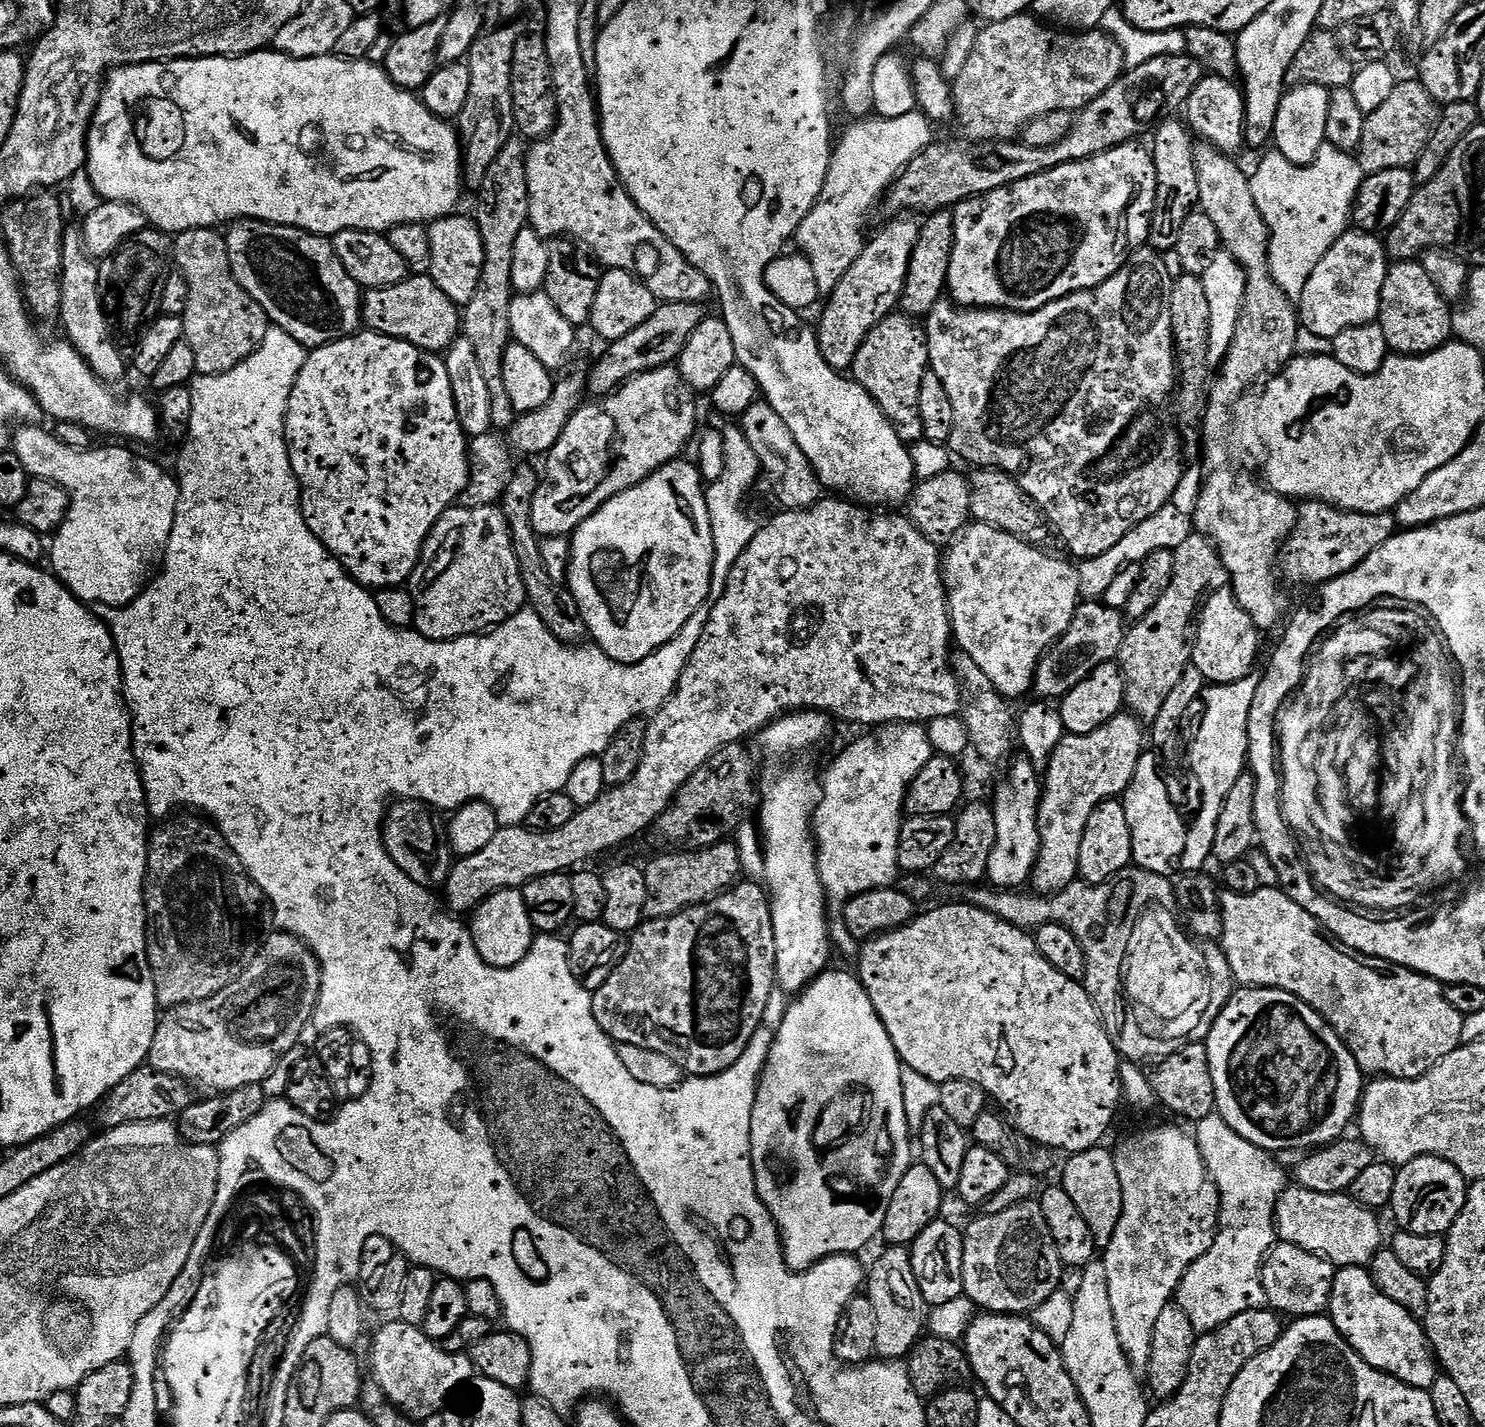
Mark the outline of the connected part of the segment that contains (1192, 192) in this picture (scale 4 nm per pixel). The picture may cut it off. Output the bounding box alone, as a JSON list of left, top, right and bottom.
[1148,118,1198,252]

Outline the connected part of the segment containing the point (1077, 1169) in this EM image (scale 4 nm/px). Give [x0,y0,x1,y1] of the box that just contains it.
[1062,1146,1122,1249]

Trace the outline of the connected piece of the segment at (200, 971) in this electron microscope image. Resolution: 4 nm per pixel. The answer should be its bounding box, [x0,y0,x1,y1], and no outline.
[144,815,266,1010]

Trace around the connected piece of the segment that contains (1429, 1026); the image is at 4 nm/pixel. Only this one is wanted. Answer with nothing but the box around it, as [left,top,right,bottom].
[1218,886,1465,1080]

